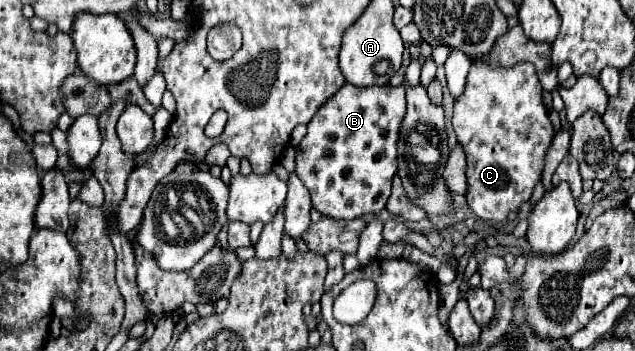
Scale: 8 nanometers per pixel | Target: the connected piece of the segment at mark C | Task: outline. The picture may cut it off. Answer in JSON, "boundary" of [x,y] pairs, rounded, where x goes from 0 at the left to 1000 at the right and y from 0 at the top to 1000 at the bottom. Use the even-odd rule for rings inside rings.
{"boundary":[[[745,177],[732,256],[717,285],[713,365],[735,450],[739,593],[761,627],[792,632],[802,604],[814,604],[820,575],[836,564],[874,387],[843,188],[820,177],[805,194],[773,194]]]}

